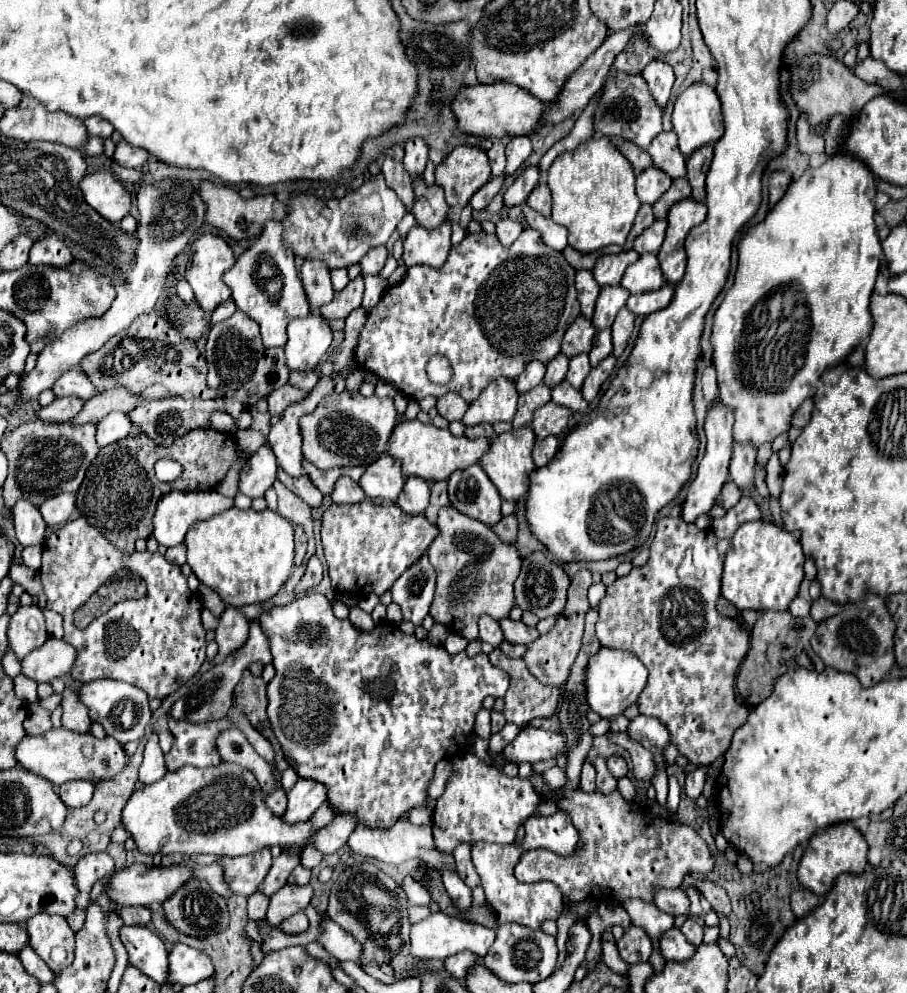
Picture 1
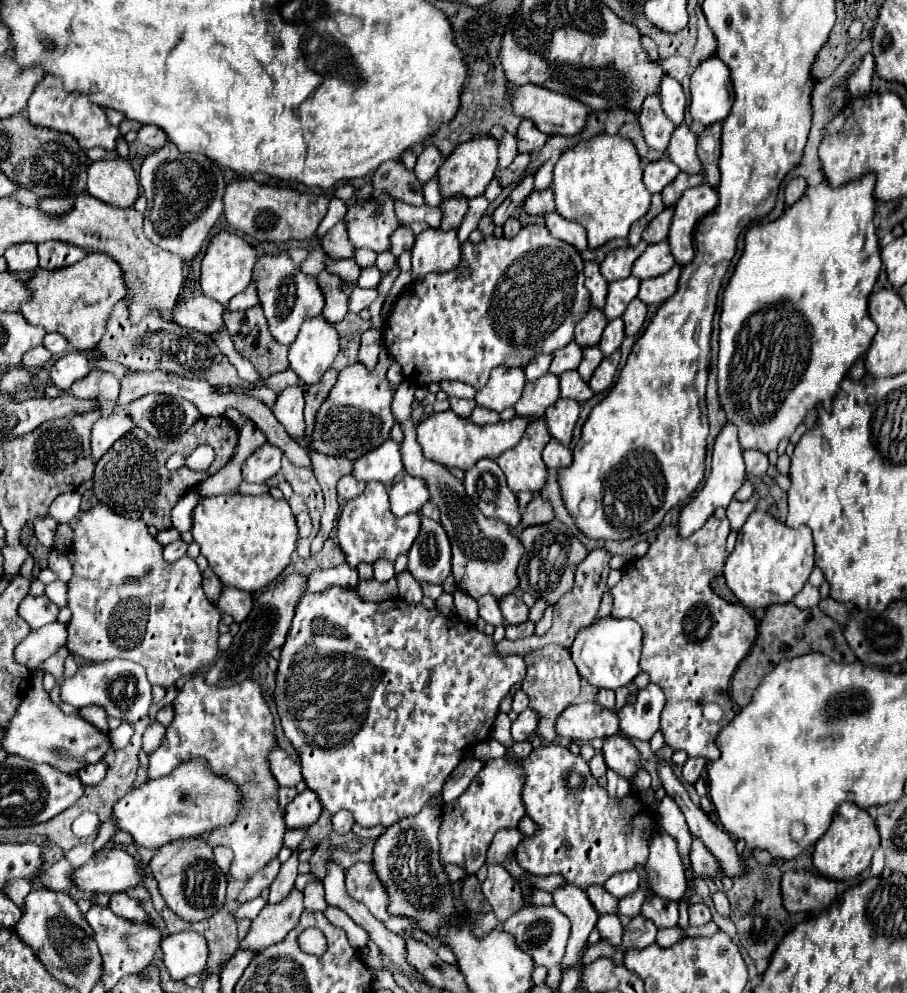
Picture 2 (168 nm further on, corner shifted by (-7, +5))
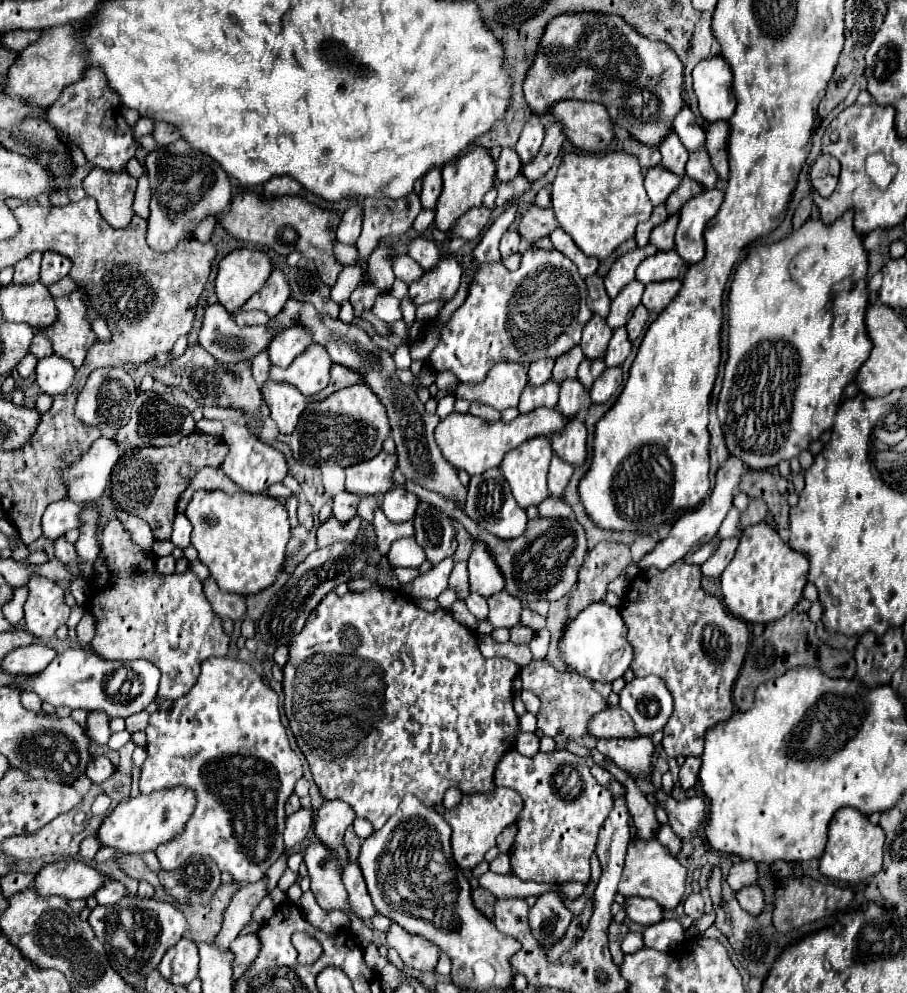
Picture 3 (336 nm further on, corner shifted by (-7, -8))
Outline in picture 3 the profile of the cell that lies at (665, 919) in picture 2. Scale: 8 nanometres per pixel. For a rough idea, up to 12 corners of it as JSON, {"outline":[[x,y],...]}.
{"outline":[[624,897],[628,919],[638,925],[662,921],[656,901]]}

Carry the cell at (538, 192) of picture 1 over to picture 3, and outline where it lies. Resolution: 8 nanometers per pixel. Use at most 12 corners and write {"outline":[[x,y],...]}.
{"outline":[[532,205],[518,233],[528,243],[548,237],[556,227],[552,209]]}

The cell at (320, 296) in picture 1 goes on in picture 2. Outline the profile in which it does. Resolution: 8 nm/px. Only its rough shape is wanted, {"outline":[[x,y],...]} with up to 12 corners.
{"outline":[[342,222],[328,230],[322,248],[330,260],[354,260]]}

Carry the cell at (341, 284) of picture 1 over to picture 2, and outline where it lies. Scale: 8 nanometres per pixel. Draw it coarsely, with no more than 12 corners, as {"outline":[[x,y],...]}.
{"outline":[[362,268],[358,276],[360,288],[380,284],[378,268]]}

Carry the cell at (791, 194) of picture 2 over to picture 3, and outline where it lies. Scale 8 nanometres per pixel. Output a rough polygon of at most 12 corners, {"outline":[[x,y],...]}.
{"outline":[[806,197],[794,213],[794,229],[812,215],[812,199]]}

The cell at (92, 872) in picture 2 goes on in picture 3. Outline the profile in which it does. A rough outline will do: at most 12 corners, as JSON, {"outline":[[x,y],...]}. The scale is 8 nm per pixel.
{"outline":[[80,859],[44,865],[34,877],[42,897],[86,899],[104,875]]}

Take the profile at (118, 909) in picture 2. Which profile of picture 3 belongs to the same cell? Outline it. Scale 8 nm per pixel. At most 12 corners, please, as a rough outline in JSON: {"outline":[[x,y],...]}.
{"outline":[[114,879],[94,893],[98,905],[116,905],[126,895]]}

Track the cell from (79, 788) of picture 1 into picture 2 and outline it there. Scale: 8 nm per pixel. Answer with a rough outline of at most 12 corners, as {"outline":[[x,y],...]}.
{"outline":[[106,764],[82,768],[78,778],[84,786],[96,786],[106,776]]}

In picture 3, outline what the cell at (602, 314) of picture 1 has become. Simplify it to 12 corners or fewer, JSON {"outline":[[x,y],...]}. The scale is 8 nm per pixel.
{"outline":[[636,279],[612,301],[606,323],[626,325],[640,303],[644,285]]}

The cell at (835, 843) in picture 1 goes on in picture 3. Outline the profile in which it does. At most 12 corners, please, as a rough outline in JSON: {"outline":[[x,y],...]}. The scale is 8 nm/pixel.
{"outline":[[852,807],[834,813],[822,875],[866,883],[882,869],[884,831]]}

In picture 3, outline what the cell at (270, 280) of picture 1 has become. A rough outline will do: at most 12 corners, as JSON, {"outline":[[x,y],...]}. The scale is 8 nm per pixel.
{"outline":[[302,327],[286,329],[270,347],[276,367],[288,367],[310,345]]}

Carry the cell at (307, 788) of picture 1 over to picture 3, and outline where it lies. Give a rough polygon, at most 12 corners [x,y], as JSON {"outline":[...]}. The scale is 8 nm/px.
{"outline":[[312,809],[286,817],[284,845],[302,843],[312,829]]}

